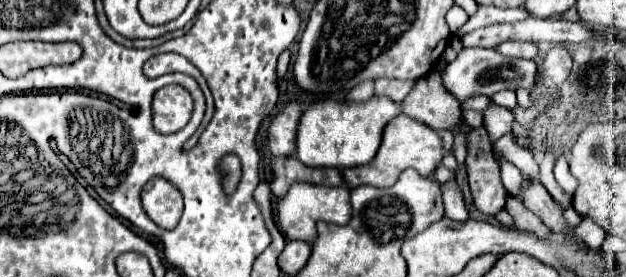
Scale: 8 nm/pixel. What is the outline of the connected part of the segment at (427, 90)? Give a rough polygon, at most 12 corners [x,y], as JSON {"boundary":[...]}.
{"boundary":[[438,72],[418,78],[404,114],[434,130],[460,132],[458,102]]}

